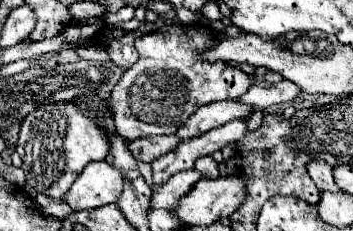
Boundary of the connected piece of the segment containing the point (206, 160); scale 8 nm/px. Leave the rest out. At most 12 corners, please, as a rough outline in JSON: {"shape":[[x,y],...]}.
{"shape":[[211,155],[195,161],[207,179],[219,177],[219,163]]}

